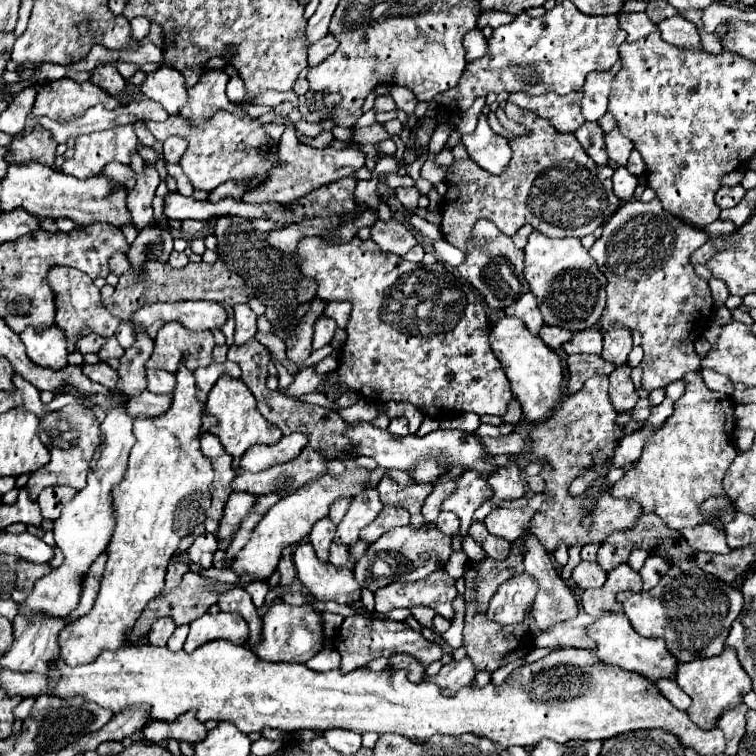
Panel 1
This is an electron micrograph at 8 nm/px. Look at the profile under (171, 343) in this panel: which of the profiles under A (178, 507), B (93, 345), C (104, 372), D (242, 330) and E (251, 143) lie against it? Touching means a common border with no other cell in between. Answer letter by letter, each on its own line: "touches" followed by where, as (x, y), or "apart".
A: touches (188, 367)
B: apart
C: apart
D: apart
E: apart

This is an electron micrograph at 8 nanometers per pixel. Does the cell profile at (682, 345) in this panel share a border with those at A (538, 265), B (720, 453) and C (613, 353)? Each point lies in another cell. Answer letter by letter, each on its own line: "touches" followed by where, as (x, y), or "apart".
A: touches (605, 286)
B: touches (690, 372)
C: touches (617, 323)

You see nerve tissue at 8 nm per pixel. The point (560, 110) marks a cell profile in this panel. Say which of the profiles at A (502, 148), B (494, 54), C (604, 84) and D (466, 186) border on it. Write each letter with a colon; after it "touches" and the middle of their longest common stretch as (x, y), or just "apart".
A: apart
B: touches (545, 92)
C: touches (580, 107)
D: touches (539, 116)

